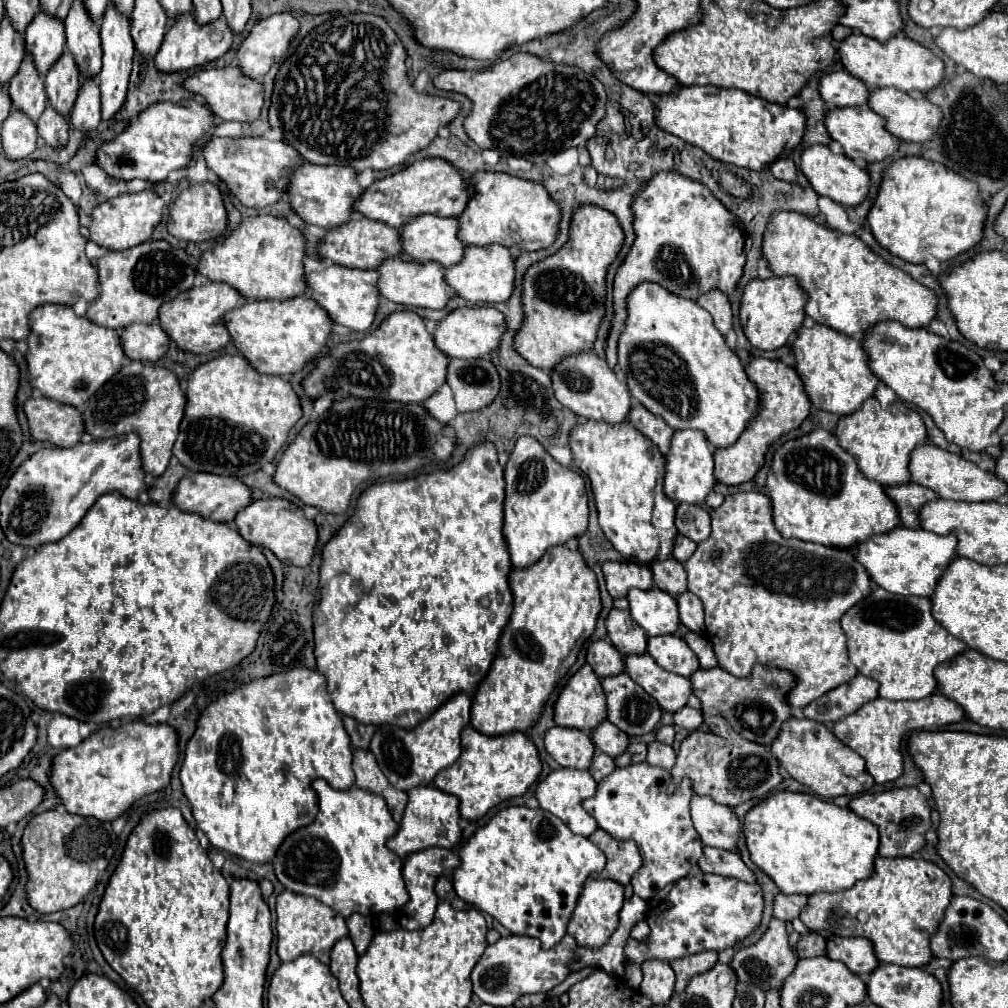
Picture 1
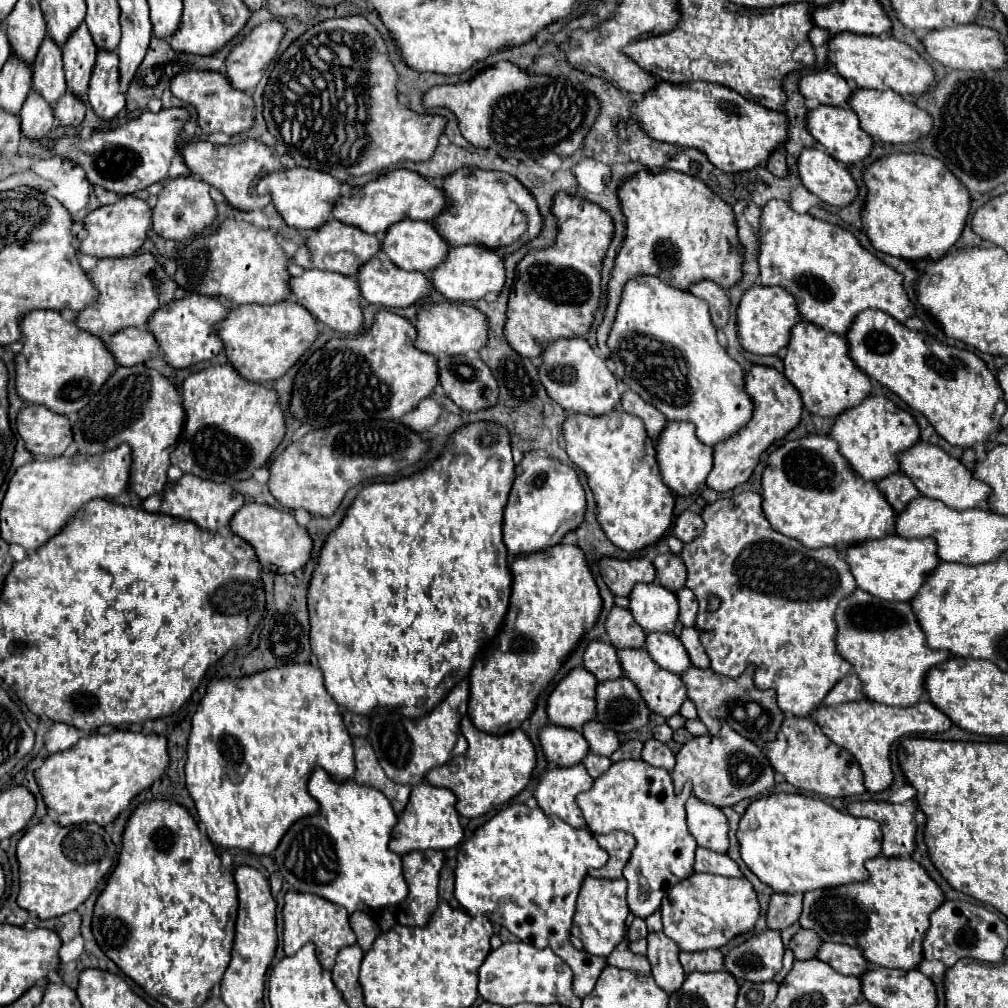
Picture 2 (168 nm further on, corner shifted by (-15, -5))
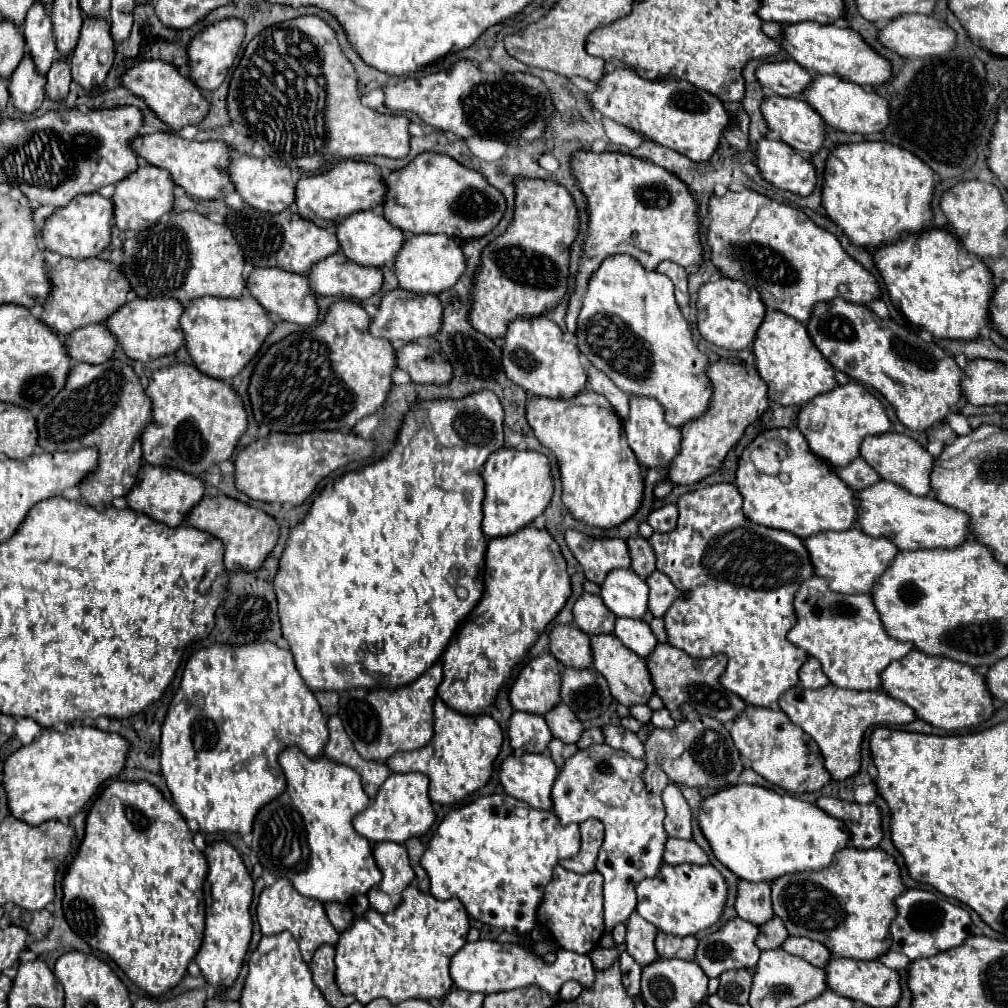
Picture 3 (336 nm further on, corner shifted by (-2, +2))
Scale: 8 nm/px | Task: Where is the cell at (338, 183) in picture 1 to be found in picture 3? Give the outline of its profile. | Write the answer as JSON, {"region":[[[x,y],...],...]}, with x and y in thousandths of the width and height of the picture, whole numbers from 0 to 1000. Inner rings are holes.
{"region":[[[233,155],[225,167],[227,179],[231,181],[235,192],[251,206],[261,210],[279,210],[293,200],[293,177],[289,175],[289,167],[275,165],[267,155],[251,157],[251,155]]]}

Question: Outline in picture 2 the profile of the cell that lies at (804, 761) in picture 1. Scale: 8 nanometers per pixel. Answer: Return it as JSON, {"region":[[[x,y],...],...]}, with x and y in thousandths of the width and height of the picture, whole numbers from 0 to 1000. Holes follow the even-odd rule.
{"region":[[[780,709],[776,723],[772,725],[772,731],[766,737],[762,737],[760,743],[762,743],[760,749],[766,757],[766,761],[772,767],[776,767],[782,777],[786,777],[788,781],[792,781],[796,785],[806,785],[815,791],[847,791],[847,789],[855,789],[859,785],[857,767],[853,767],[853,757],[849,757],[849,753],[845,753],[845,749],[841,749],[841,745],[837,745],[835,741],[829,741],[829,737],[825,737],[825,733],[821,733],[821,729],[817,729],[817,725],[813,725],[813,719],[808,717],[804,711]]]}

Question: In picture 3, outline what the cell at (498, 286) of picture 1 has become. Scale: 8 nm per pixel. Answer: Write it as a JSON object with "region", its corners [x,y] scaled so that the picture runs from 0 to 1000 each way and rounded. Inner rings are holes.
{"region":[[[420,232],[406,234],[392,254],[390,260],[392,274],[400,288],[408,288],[412,292],[436,292],[451,284],[455,274],[461,270],[461,254],[453,242],[453,238],[439,232]]]}

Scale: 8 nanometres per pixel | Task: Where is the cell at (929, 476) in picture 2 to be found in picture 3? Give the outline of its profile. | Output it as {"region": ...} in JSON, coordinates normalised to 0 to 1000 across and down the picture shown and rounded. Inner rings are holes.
{"region":[[[878,429],[872,433],[860,433],[856,435],[856,440],[852,442],[852,452],[856,452],[856,456],[868,466],[872,468],[874,476],[882,476],[894,484],[898,484],[900,488],[908,490],[908,492],[920,492],[924,490],[924,482],[922,482],[922,470],[926,464],[926,452],[906,435],[890,431],[890,429]]]}

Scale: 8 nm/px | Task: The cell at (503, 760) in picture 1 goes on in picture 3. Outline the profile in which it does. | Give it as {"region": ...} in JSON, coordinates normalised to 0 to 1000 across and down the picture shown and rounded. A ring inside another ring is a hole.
{"region":[[[432,692],[430,698],[430,722],[432,730],[428,738],[420,740],[414,746],[392,746],[388,754],[384,754],[384,762],[388,766],[418,766],[426,772],[426,790],[436,798],[451,798],[479,782],[489,766],[489,754],[497,744],[499,726],[495,718],[483,710],[463,710],[455,708],[438,692]]]}

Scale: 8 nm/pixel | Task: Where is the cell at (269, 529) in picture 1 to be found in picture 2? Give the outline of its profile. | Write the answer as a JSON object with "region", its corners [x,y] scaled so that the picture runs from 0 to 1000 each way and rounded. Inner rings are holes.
{"region":[[[248,499],[242,501],[228,517],[228,523],[234,531],[244,535],[256,551],[256,557],[260,563],[270,563],[274,568],[292,568],[300,564],[308,553],[310,553],[310,543],[312,537],[306,529],[304,523],[298,523],[286,507],[272,505],[270,501],[264,499]]]}

